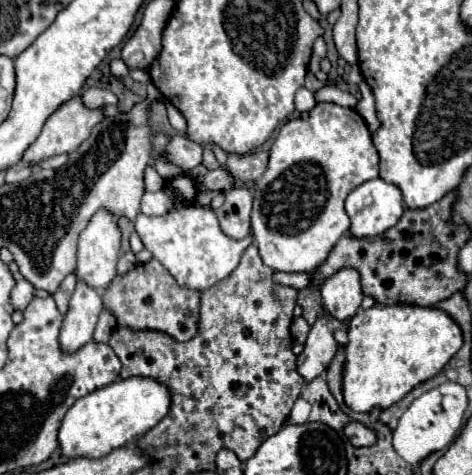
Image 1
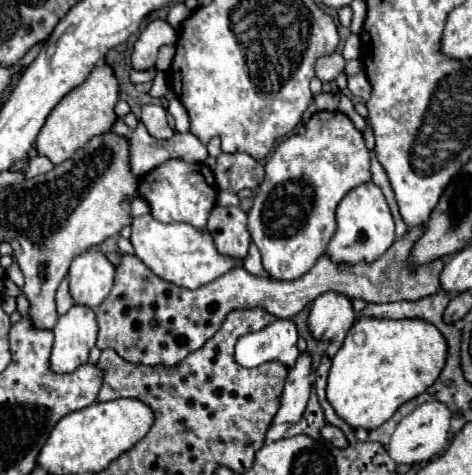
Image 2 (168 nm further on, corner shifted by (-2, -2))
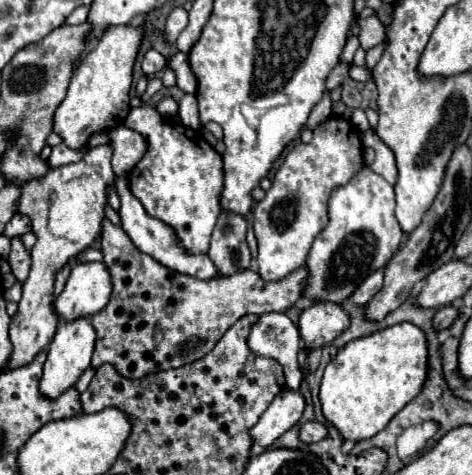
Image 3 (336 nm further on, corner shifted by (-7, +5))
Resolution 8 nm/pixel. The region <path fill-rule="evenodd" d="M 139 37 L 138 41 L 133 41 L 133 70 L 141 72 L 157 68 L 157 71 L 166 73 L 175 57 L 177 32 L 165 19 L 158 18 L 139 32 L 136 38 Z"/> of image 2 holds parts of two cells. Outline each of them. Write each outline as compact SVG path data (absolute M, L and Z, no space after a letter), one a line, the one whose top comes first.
M163 18L152 20L145 29L138 33L133 41L133 53L131 54L131 64L133 70L148 71L156 66L159 49L162 46L176 44L178 34L174 28L166 23Z
M169 44L162 46L161 49L159 49L157 60L156 60L156 66L157 71L168 71L168 68L172 64L172 61L175 57L175 44Z

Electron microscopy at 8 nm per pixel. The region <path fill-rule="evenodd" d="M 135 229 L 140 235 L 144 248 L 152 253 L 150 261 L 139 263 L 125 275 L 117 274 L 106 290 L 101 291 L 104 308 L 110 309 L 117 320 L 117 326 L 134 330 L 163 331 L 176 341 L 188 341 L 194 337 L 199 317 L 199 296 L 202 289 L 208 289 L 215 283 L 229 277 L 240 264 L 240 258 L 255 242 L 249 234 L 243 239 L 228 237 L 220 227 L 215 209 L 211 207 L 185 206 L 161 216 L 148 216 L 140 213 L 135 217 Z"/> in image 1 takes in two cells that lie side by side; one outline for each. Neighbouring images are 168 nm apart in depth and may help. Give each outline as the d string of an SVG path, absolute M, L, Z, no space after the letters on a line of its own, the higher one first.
M185 206L161 216L140 213L134 221L144 248L152 253L153 258L172 273L177 284L198 292L229 277L240 264L245 249L255 242L252 234L239 240L228 237L220 227L215 209L211 207Z
M154 258L144 263L138 262L125 275L117 274L108 288L101 291L101 296L104 308L114 313L119 327L163 331L176 341L188 341L196 333L200 292L177 284L172 273Z

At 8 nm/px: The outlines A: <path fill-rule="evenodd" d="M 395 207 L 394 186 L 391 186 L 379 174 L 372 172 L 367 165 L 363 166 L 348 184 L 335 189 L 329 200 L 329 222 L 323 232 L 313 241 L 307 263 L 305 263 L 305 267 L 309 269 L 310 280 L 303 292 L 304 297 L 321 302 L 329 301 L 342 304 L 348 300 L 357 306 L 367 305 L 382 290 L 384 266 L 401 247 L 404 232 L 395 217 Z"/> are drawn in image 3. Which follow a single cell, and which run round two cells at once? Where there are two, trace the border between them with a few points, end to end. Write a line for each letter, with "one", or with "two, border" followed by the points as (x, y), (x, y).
A: two, border (383, 268), (379, 267), (373, 271), (350, 294), (348, 299)

